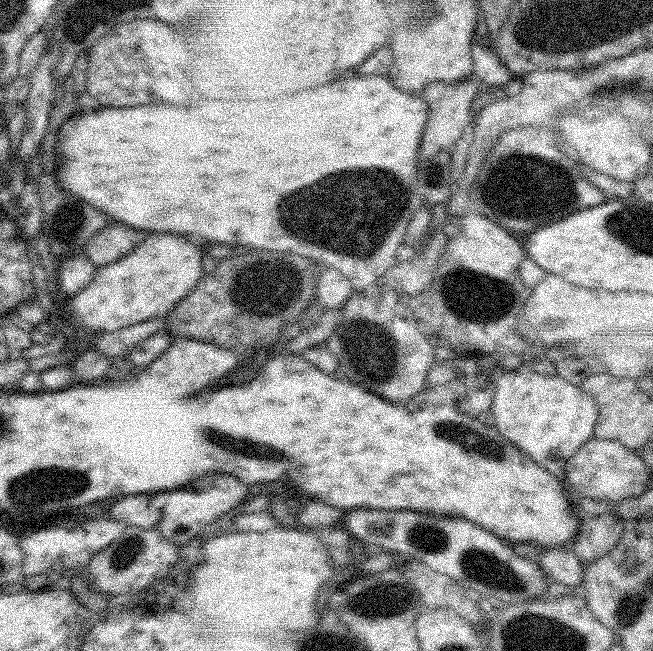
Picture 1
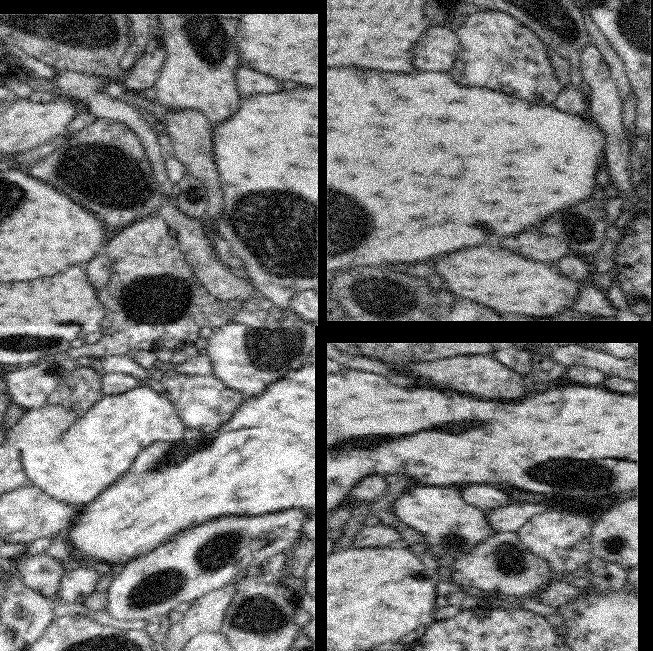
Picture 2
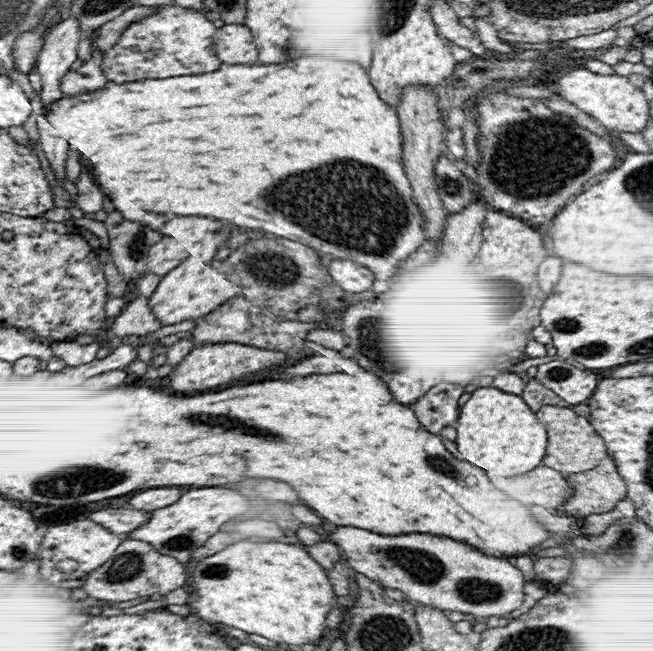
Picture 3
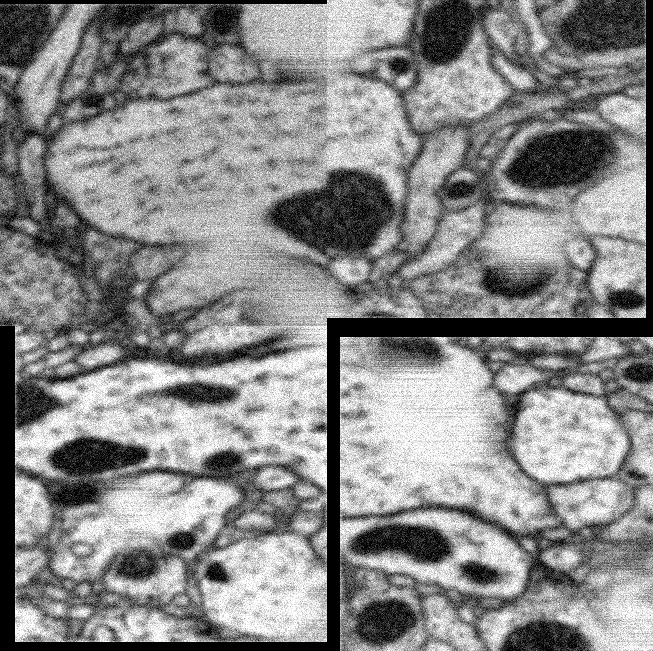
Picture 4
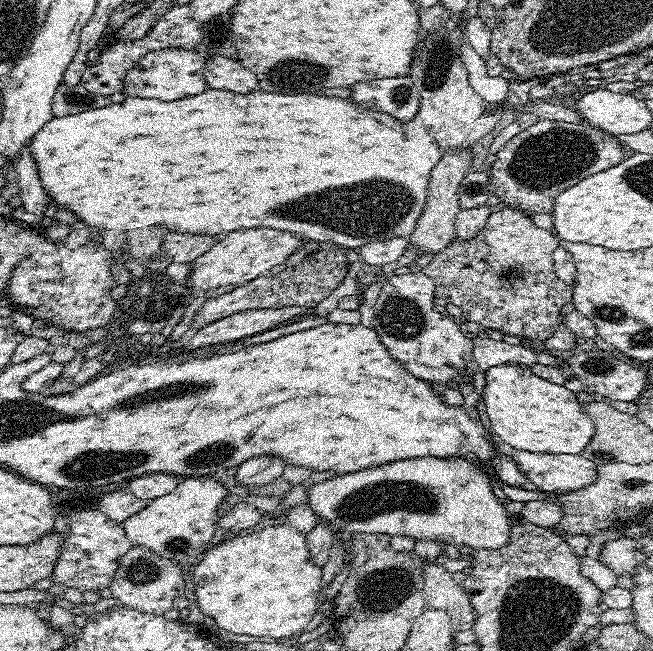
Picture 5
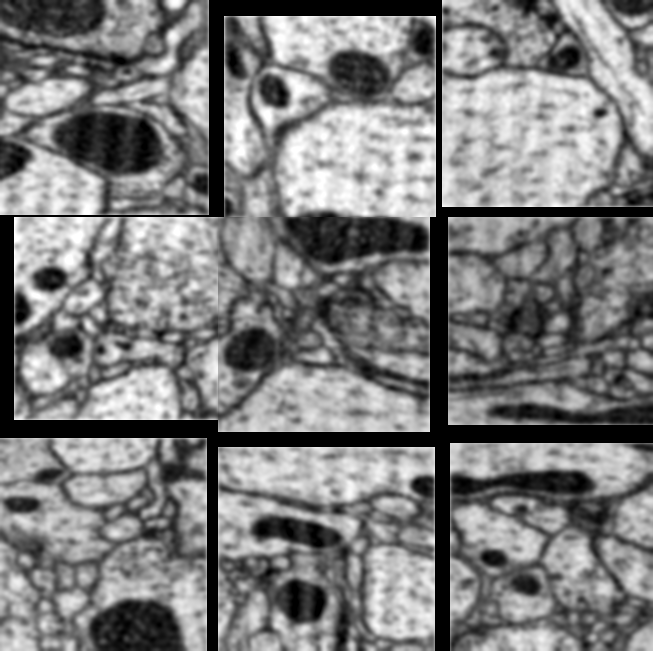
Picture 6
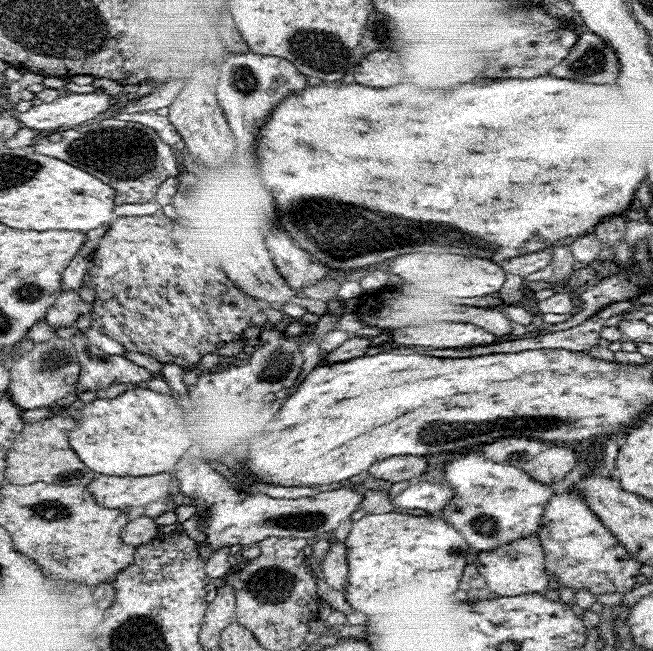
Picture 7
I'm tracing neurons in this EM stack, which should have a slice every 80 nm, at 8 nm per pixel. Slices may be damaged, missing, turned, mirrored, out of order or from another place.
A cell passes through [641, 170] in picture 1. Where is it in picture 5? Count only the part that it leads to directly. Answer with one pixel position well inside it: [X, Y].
[611, 112]

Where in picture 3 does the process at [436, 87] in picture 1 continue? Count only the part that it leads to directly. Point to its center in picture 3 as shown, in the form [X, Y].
[420, 123]

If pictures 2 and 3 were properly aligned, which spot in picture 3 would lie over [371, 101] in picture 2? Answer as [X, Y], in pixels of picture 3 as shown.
[285, 89]

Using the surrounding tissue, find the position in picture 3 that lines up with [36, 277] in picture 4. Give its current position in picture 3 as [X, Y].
[61, 270]

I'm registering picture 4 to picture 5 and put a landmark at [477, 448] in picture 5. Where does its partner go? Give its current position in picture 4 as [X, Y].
[497, 484]

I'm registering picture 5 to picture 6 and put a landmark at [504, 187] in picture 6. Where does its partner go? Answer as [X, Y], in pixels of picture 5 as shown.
[161, 197]

